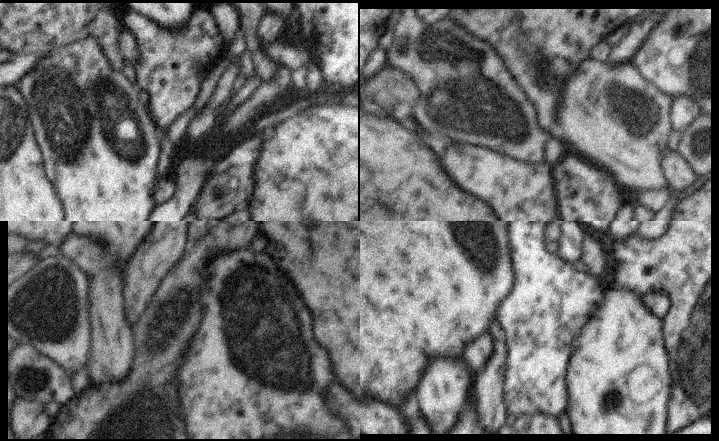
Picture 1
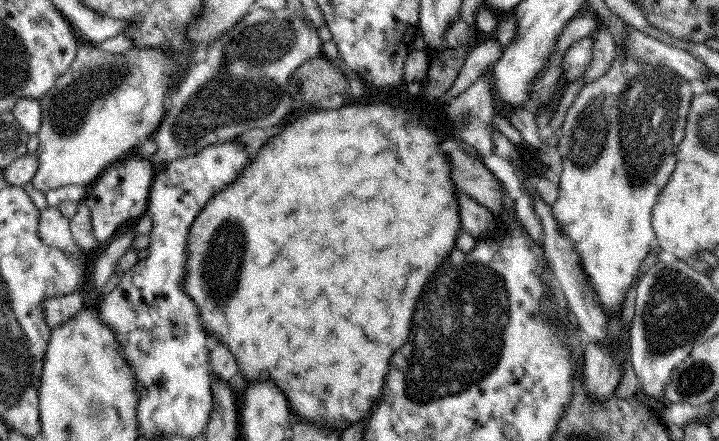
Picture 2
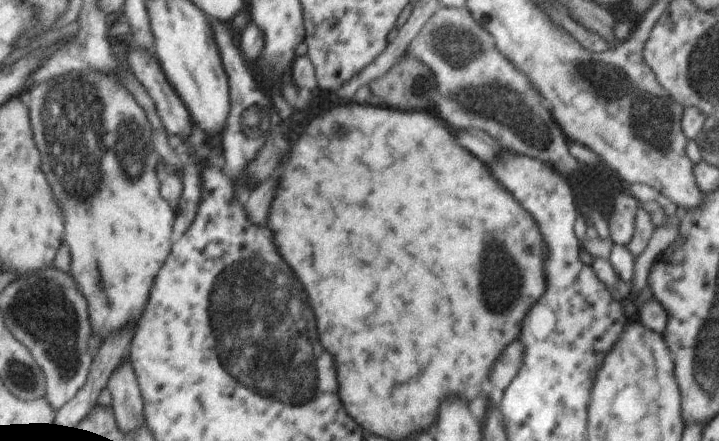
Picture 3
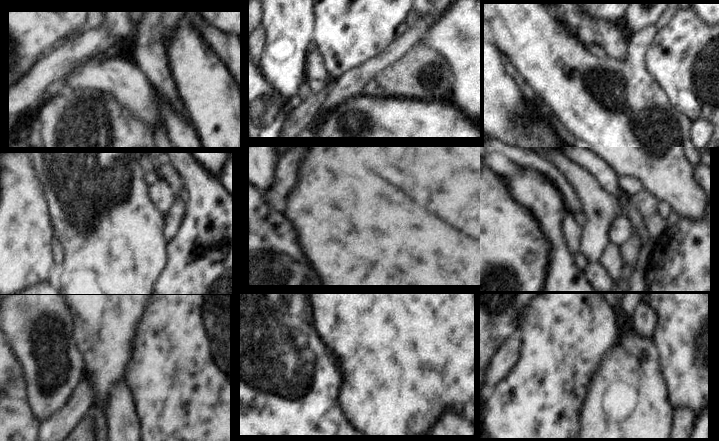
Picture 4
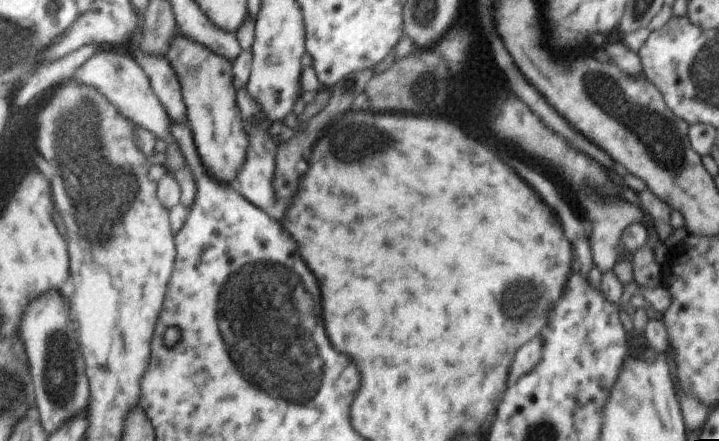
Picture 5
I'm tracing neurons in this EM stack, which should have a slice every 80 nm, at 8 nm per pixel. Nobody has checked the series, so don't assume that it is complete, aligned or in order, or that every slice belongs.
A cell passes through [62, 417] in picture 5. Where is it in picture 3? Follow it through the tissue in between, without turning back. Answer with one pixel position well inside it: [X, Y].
[46, 311]

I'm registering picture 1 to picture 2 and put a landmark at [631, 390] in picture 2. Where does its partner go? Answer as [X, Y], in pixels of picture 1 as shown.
[95, 388]

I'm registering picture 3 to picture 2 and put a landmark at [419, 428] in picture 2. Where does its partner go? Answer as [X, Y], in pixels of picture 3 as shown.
[299, 428]

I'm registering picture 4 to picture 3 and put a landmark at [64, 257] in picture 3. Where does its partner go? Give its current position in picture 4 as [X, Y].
[56, 263]

